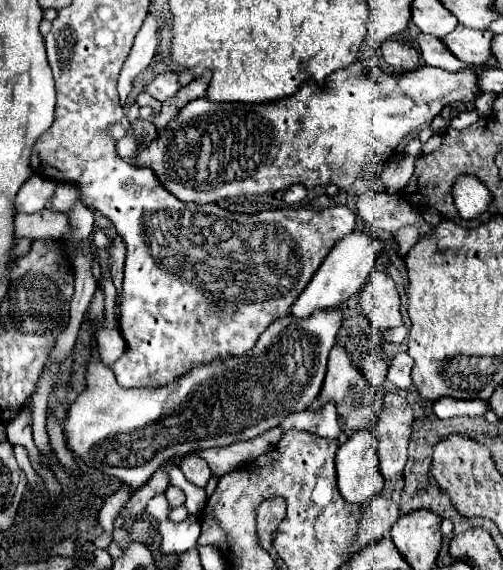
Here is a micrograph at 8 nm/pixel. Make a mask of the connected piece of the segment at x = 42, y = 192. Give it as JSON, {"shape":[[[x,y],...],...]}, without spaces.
{"shape":[[[32,175],[16,195],[16,211],[34,213],[46,209],[50,197],[54,195],[56,181],[42,179],[40,175]]]}

